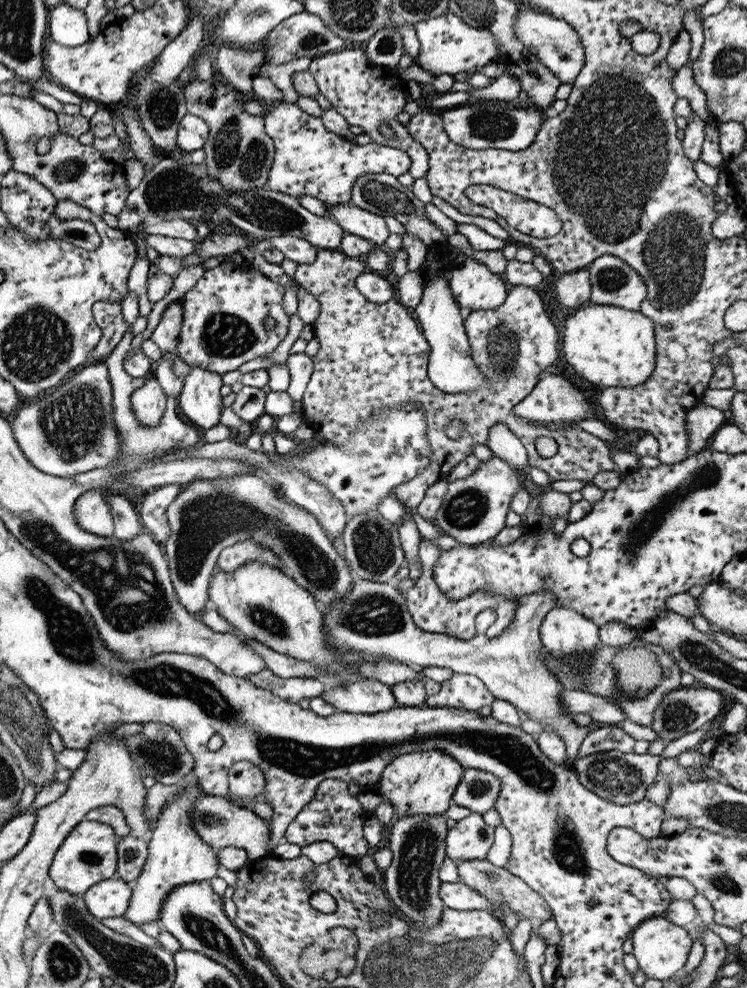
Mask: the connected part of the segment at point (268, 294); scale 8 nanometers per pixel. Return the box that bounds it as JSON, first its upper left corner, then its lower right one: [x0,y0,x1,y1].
[176,262,289,375]

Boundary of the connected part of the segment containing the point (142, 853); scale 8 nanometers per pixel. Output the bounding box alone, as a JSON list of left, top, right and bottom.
[115,836,146,883]

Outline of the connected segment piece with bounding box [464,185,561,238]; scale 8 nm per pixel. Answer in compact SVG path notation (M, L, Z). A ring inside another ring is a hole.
M469 185L464 195L473 204L493 210L520 233L548 238L561 228L561 221L549 208L493 186Z

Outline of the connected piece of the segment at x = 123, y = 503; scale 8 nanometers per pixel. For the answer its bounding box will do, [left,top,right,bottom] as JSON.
[105,493,143,542]

